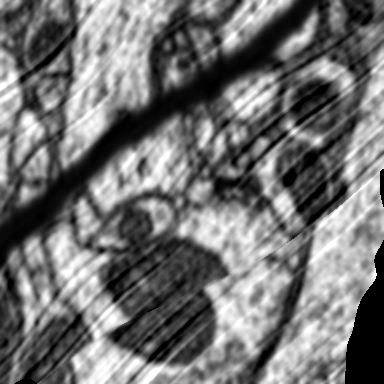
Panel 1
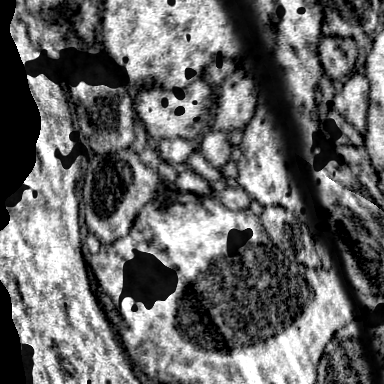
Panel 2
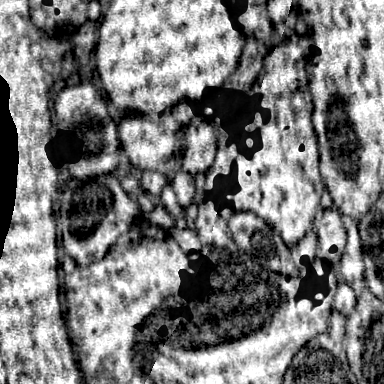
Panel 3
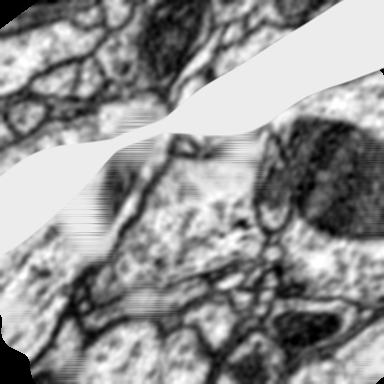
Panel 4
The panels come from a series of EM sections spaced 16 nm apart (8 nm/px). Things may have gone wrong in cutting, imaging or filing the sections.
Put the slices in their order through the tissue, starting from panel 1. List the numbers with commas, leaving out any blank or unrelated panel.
1, 3, 2, 4

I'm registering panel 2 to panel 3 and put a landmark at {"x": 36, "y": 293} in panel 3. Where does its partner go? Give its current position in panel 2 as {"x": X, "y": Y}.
{"x": 63, "y": 276}

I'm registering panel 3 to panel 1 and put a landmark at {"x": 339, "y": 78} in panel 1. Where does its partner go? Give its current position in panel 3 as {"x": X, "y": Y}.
{"x": 72, "y": 101}

